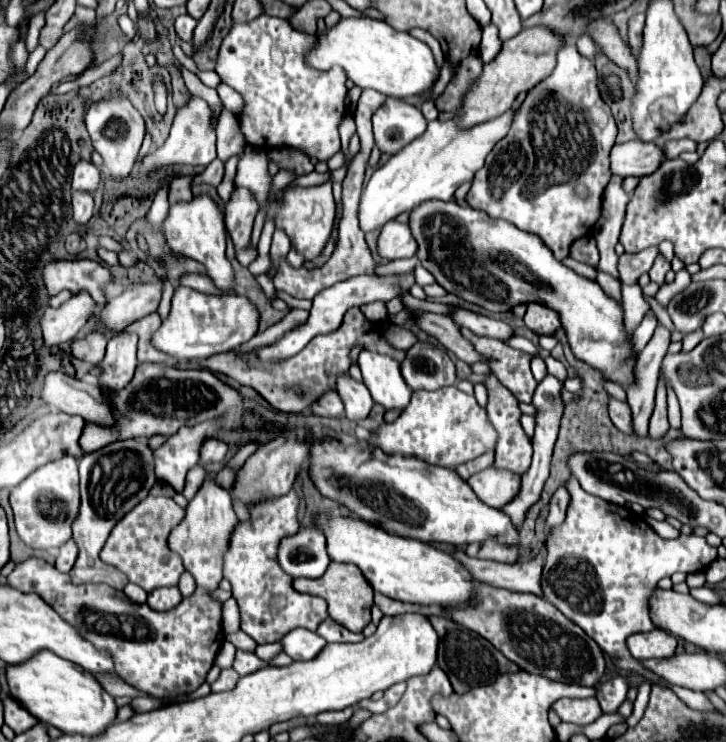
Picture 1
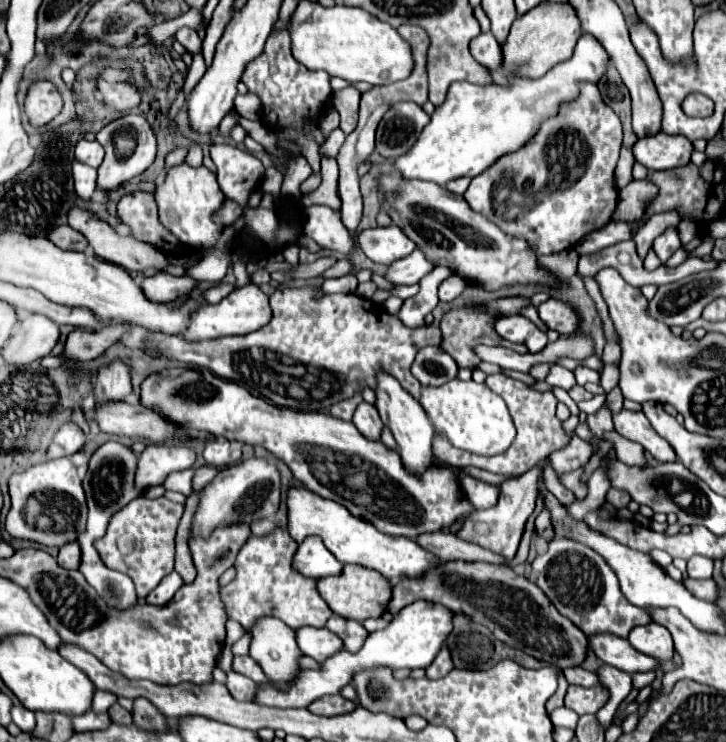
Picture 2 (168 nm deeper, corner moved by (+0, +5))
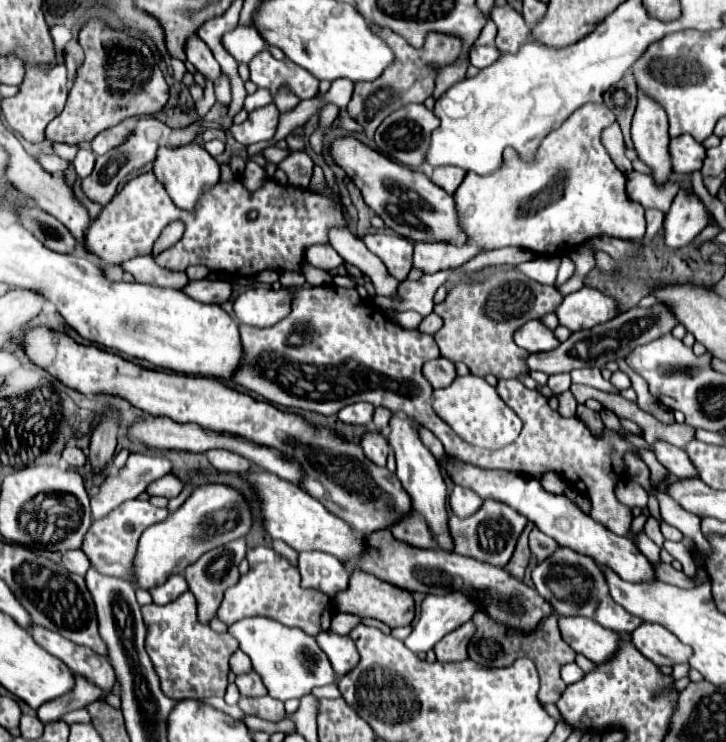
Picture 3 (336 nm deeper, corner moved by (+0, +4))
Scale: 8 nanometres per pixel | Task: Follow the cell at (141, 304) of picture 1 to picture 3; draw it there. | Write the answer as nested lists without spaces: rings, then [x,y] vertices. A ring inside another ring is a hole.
[[[200,279],[190,281],[184,289],[186,295],[200,303],[224,303],[232,297],[232,283],[224,279]]]

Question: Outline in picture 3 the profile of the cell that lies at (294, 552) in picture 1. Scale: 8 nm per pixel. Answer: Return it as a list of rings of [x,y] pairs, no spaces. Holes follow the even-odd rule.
[[[304,551],[300,553],[298,569],[302,575],[302,587],[318,589],[328,597],[334,597],[338,591],[348,587],[350,575],[334,555],[322,551]]]

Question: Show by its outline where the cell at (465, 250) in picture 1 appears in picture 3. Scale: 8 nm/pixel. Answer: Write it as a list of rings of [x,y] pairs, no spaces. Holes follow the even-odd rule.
[[[338,137],[330,143],[330,157],[334,163],[346,171],[346,175],[360,189],[366,205],[384,219],[386,227],[400,233],[402,237],[430,243],[430,241],[450,241],[464,243],[466,235],[458,225],[458,215],[454,209],[454,199],[434,185],[422,171],[398,165],[380,151],[366,147],[354,137]]]

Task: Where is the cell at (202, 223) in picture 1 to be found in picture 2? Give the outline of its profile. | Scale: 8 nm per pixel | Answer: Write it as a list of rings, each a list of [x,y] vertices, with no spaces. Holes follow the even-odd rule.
[[[180,164],[172,168],[166,174],[166,180],[162,186],[154,192],[156,204],[158,204],[158,218],[166,230],[170,230],[182,244],[190,244],[196,250],[206,250],[216,246],[216,242],[222,236],[224,226],[214,220],[214,212],[222,208],[224,196],[216,182],[216,176],[206,168],[190,168],[186,164]]]

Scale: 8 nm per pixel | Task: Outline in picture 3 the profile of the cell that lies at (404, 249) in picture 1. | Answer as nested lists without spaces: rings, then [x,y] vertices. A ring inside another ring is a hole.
[[[376,233],[364,237],[366,247],[382,259],[390,275],[398,281],[406,281],[412,269],[412,243],[392,233]]]

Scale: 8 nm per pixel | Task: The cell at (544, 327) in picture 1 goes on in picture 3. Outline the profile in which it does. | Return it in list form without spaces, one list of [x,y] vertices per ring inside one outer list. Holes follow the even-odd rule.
[[[582,287],[580,291],[566,295],[564,303],[556,309],[560,325],[572,331],[582,331],[606,323],[618,313],[620,303],[594,287]]]

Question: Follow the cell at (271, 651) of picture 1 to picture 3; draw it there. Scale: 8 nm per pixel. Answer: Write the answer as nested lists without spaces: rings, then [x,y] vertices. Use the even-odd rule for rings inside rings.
[[[268,617],[242,619],[228,627],[228,633],[238,641],[240,649],[250,657],[254,671],[262,677],[268,695],[278,701],[302,699],[310,695],[314,687],[336,683],[336,673],[322,649],[316,643],[314,635],[304,633],[302,629],[280,625]]]

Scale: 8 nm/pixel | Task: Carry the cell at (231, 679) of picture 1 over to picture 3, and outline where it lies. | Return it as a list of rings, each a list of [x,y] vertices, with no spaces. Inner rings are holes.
[[[242,697],[238,707],[244,711],[244,713],[250,713],[250,715],[256,715],[256,717],[262,717],[262,719],[268,719],[268,721],[282,721],[282,717],[286,717],[286,711],[284,711],[284,703],[282,701],[276,701],[272,697],[258,697],[258,699],[246,699]]]

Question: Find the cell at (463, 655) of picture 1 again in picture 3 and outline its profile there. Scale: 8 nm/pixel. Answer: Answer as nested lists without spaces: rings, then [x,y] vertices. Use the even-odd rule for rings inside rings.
[[[478,611],[472,621],[478,627],[474,639],[470,641],[470,651],[468,651],[472,661],[486,667],[508,667],[518,657],[528,657],[536,663],[540,673],[540,691],[538,691],[540,703],[556,703],[560,699],[562,691],[566,689],[566,683],[560,679],[560,667],[566,663],[572,663],[576,653],[560,637],[556,611],[542,623],[542,629],[534,629],[534,633],[510,633],[510,629],[502,629],[498,621],[490,621],[490,617],[486,617],[486,613],[482,611]]]

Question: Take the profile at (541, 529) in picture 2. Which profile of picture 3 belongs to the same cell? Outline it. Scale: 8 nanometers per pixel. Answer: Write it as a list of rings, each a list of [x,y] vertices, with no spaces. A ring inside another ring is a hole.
[[[536,527],[532,529],[532,533],[530,533],[530,551],[532,551],[532,555],[536,557],[536,561],[544,561],[544,559],[550,557],[558,547],[560,547],[560,545],[558,545],[552,537],[544,535],[544,533],[538,531]]]

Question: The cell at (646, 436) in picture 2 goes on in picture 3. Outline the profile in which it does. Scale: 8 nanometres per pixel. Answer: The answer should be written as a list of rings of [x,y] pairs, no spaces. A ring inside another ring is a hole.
[[[658,441],[654,445],[654,453],[658,457],[658,461],[678,479],[682,477],[698,477],[698,471],[694,469],[694,465],[690,465],[690,457],[686,457],[684,449],[678,449],[674,445],[662,443]]]

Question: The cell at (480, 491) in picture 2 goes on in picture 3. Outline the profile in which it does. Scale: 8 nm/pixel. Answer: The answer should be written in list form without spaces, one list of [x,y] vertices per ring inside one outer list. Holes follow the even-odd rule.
[[[454,487],[454,491],[450,493],[450,509],[456,517],[470,517],[472,513],[476,513],[482,505],[482,499],[470,491],[470,489],[464,489],[464,487]]]

